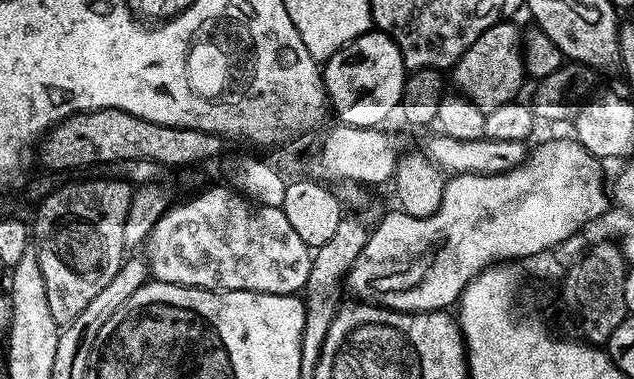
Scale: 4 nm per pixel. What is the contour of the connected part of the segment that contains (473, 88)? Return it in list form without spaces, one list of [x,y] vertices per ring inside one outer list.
[[[504,19],[486,29],[453,66],[456,85],[454,88],[484,111],[516,100],[520,96],[519,88],[523,85],[523,79],[525,80],[521,33],[519,35],[518,27],[511,24],[515,23]]]

